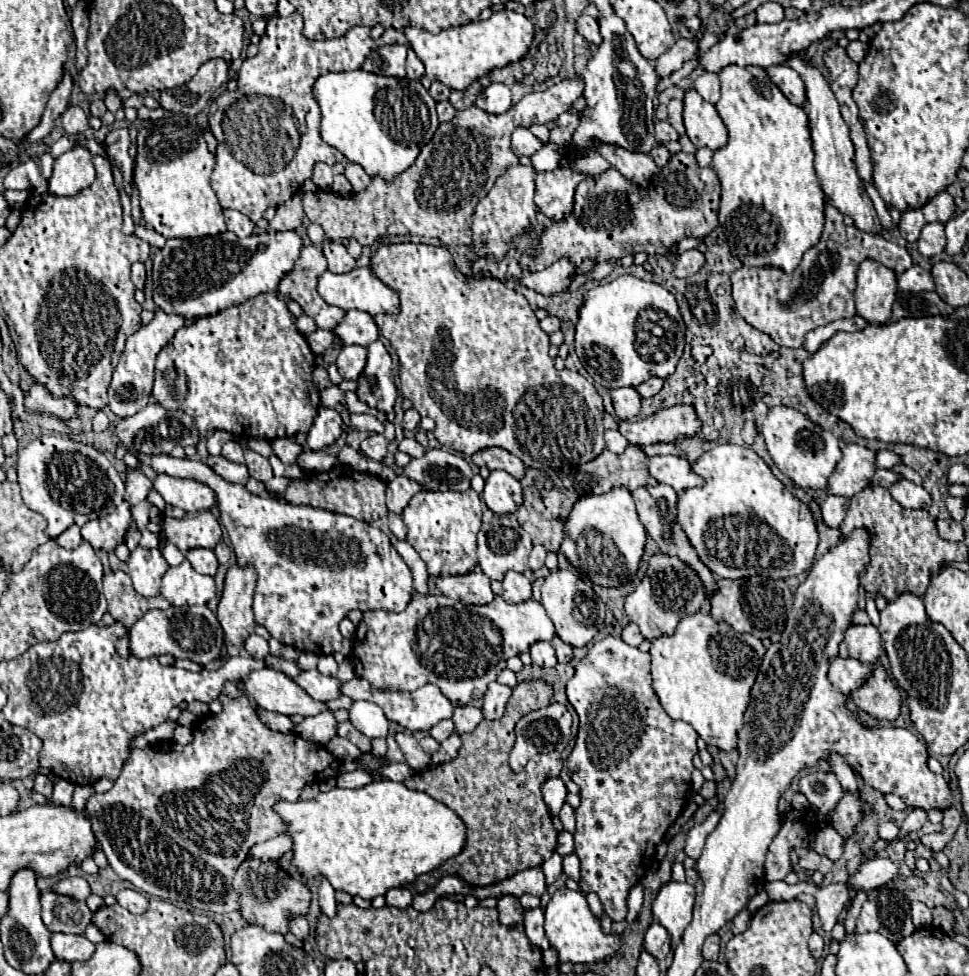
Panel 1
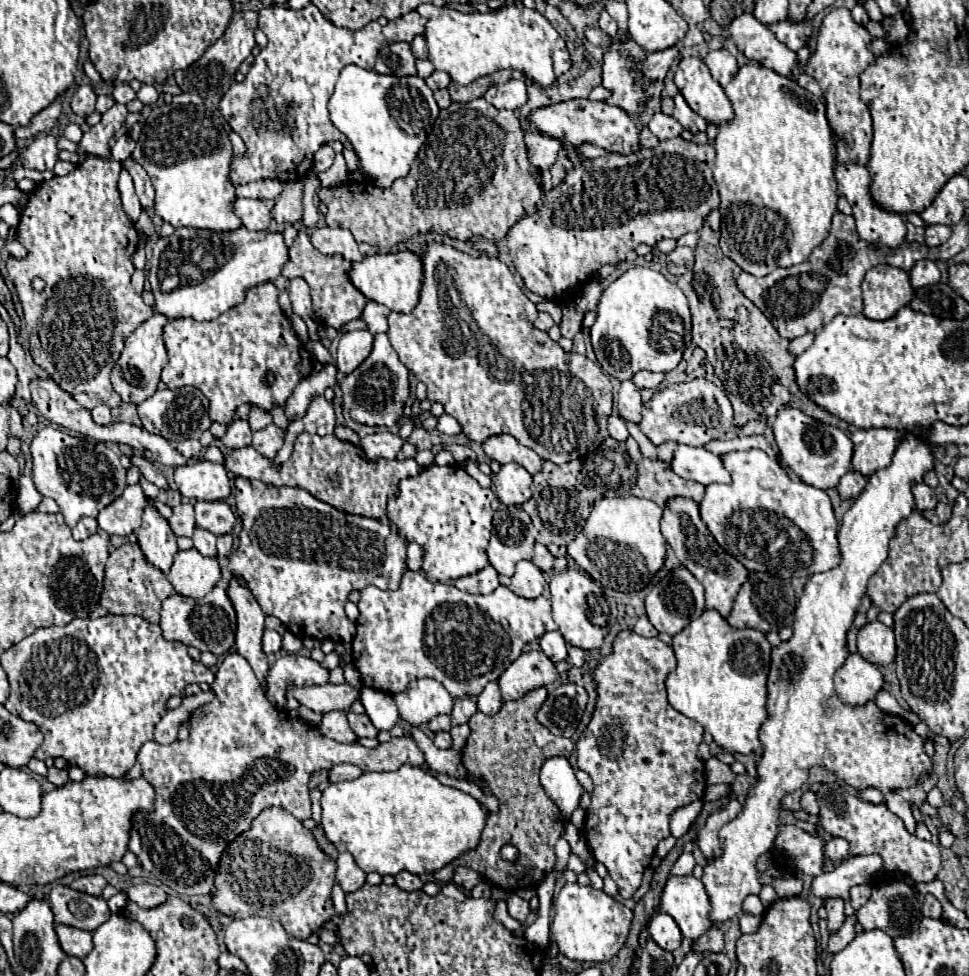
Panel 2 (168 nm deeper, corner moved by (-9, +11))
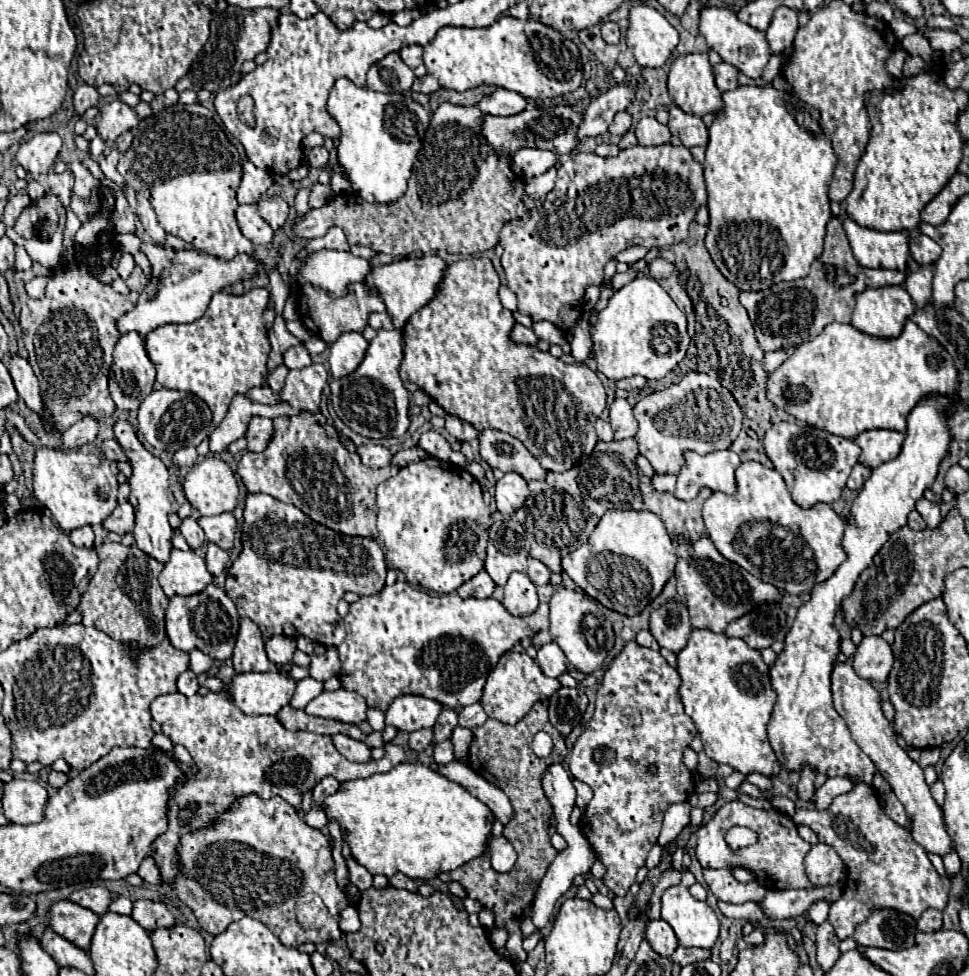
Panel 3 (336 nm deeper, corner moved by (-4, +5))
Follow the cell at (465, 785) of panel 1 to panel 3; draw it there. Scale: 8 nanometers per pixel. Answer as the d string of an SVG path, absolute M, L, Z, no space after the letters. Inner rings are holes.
M537 702L531 708L531 712L515 726L505 726L489 718L485 724L475 726L471 732L473 732L473 742L469 748L469 768L473 768L485 780L501 788L511 798L511 804L515 808L515 816L505 826L503 834L513 844L517 852L517 862L511 872L499 874L491 868L489 852L485 852L481 858L471 860L451 872L443 872L439 878L447 884L457 880L467 890L469 898L481 902L487 910L495 914L495 928L505 928L505 922L509 922L511 918L515 920L523 918L525 910L531 906L535 898L541 878L545 876L549 864L557 856L557 850L549 842L551 836L555 834L557 822L555 822L553 808L549 806L549 800L545 798L545 792L541 790L541 774L545 774L545 770L551 764L563 762L567 748L565 748L565 740L559 738L561 734L557 734L555 726L549 722L547 708L541 702ZM539 730L545 730L553 738L553 744L555 744L551 756L547 758L537 758L531 750L531 740Z

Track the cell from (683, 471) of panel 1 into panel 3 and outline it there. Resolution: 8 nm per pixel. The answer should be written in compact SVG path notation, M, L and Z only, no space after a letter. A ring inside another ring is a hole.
M733 450L711 452L699 456L695 452L685 454L685 466L677 476L675 496L679 500L693 500L697 492L707 486L713 492L733 494L737 490L735 470L741 464L739 456Z

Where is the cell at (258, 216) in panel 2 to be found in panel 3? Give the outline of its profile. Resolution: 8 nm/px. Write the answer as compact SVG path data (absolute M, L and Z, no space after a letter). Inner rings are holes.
M245 204L237 208L237 222L241 232L257 246L257 244L267 244L273 238L271 226L259 216L255 204Z

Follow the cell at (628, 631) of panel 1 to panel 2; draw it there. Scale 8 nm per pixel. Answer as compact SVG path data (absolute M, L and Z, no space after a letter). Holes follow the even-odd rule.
M640 616L636 626L634 626L634 632L640 634L640 636L658 636L658 630L648 622L646 616Z

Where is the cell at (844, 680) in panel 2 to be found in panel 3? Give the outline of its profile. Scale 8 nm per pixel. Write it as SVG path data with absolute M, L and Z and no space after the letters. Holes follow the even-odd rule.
M849 662L837 664L833 668L831 692L833 692L835 710L847 722L847 726L849 726L849 730L853 734L853 740L873 760L877 772L891 784L895 796L905 806L905 812L907 812L907 816L911 820L911 836L913 836L913 840L919 846L923 846L927 852L933 852L933 854L939 854L939 856L949 854L953 850L953 840L945 830L943 812L941 812L941 808L937 806L937 802L933 800L933 796L929 792L929 786L925 782L921 766L917 762L913 762L907 756L907 752L897 744L893 726L881 712L879 692L871 686L869 680L863 680L861 676L857 676Z

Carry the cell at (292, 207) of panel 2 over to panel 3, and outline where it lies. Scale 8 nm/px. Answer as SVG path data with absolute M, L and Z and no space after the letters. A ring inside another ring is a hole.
M273 196L273 198L257 202L257 210L259 210L261 218L273 230L279 230L285 224L285 220L289 218L289 206L287 206L287 202L281 196Z

